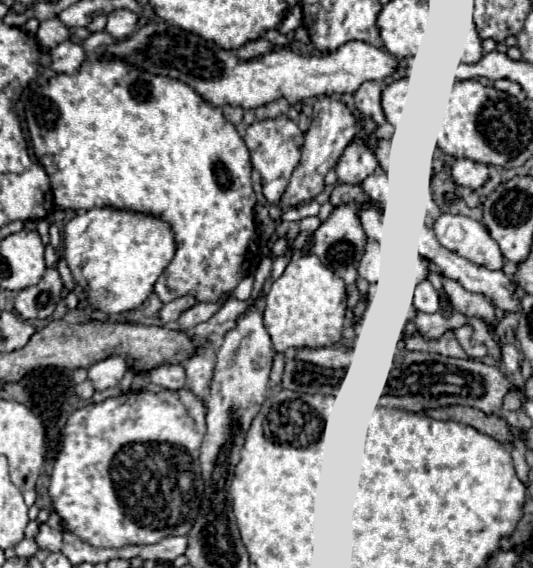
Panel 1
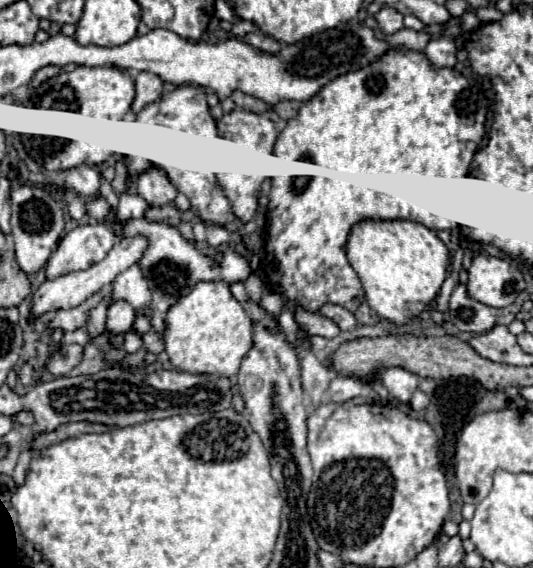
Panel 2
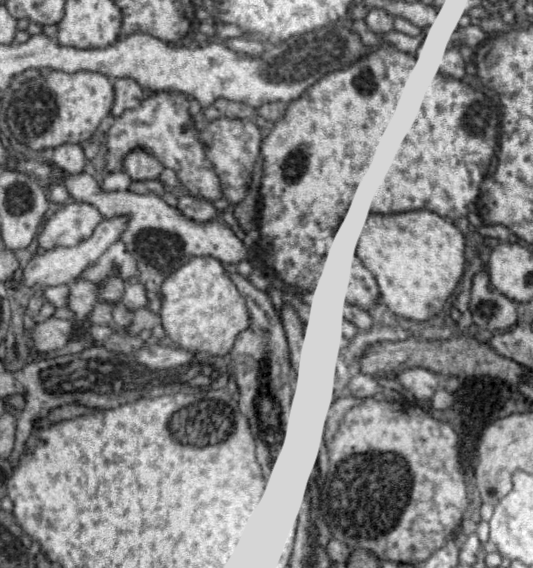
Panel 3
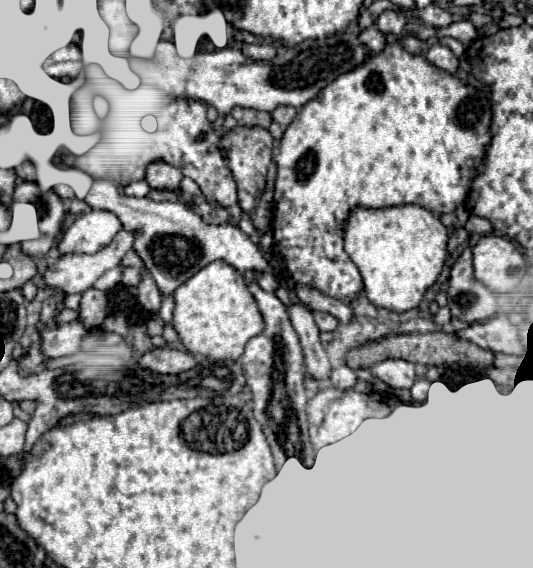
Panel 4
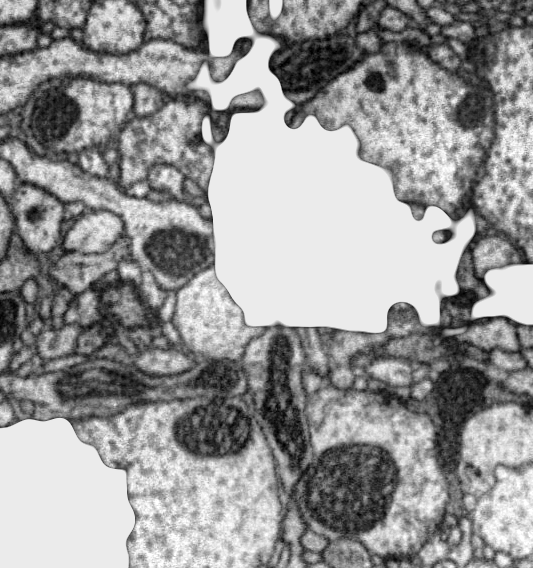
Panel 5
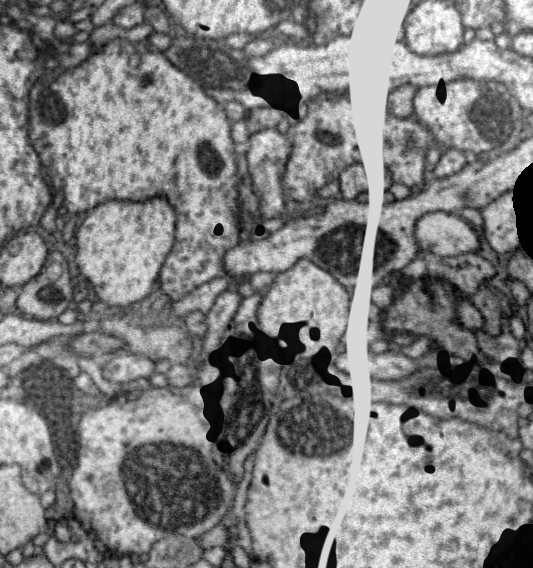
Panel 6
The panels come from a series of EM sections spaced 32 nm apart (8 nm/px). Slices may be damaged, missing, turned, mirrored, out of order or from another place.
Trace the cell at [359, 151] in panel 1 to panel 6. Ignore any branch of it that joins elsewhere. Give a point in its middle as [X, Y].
[356, 179]

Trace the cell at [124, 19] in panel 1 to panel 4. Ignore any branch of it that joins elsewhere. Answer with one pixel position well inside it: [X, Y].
[390, 23]

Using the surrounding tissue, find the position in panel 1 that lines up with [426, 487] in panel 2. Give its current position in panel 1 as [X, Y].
[74, 472]

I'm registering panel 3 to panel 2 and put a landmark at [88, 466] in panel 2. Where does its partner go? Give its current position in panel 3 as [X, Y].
[81, 451]

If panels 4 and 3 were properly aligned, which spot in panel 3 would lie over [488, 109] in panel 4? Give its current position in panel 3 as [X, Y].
[498, 113]

